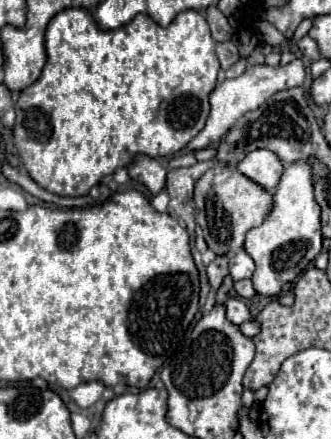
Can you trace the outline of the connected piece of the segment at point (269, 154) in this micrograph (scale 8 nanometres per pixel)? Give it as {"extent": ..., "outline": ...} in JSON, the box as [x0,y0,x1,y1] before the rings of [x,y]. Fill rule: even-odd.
{"extent":[237,149,283,189],"outline":[[[255,149],[243,157],[237,167],[243,175],[251,177],[255,183],[263,185],[265,189],[275,189],[281,175],[283,175],[283,161],[269,149]]]}

